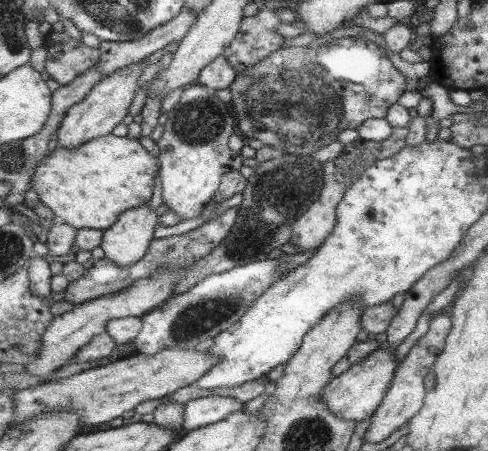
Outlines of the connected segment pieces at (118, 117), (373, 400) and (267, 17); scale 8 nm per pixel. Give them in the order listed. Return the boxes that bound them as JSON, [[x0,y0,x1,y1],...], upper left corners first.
[[58,62,142,148],[320,344,396,423],[223,6,286,73]]

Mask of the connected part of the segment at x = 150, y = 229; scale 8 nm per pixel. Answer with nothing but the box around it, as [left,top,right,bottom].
[101,203,159,267]

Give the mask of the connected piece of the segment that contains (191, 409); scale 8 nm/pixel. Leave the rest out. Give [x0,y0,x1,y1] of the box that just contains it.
[183,395,244,433]

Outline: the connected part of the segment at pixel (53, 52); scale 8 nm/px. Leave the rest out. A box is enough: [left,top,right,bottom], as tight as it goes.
[46,31,103,86]

